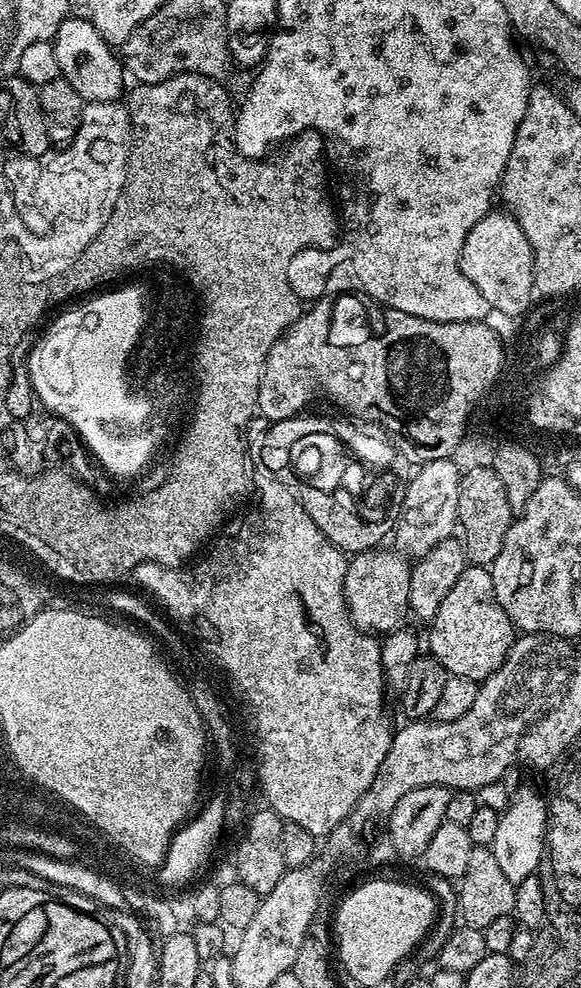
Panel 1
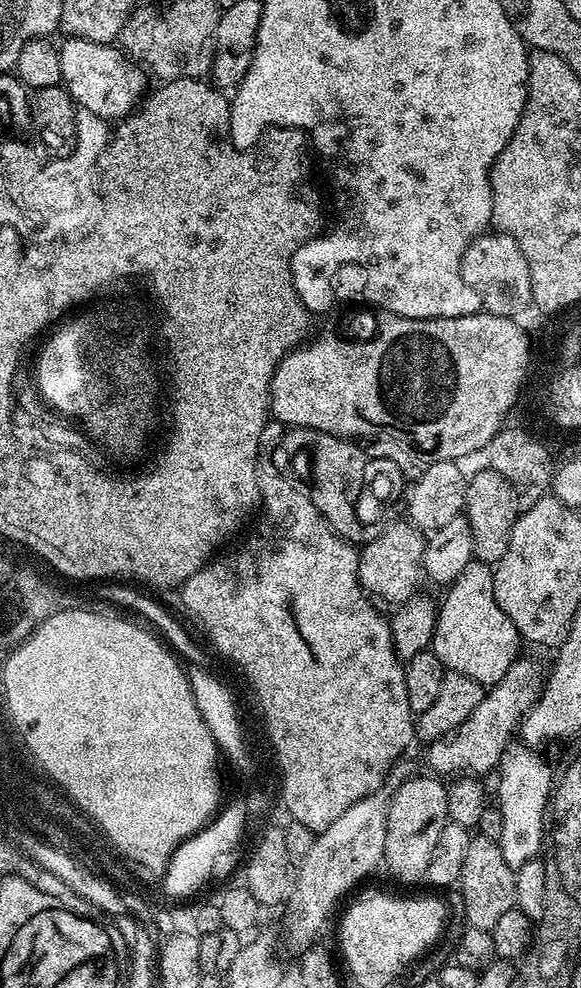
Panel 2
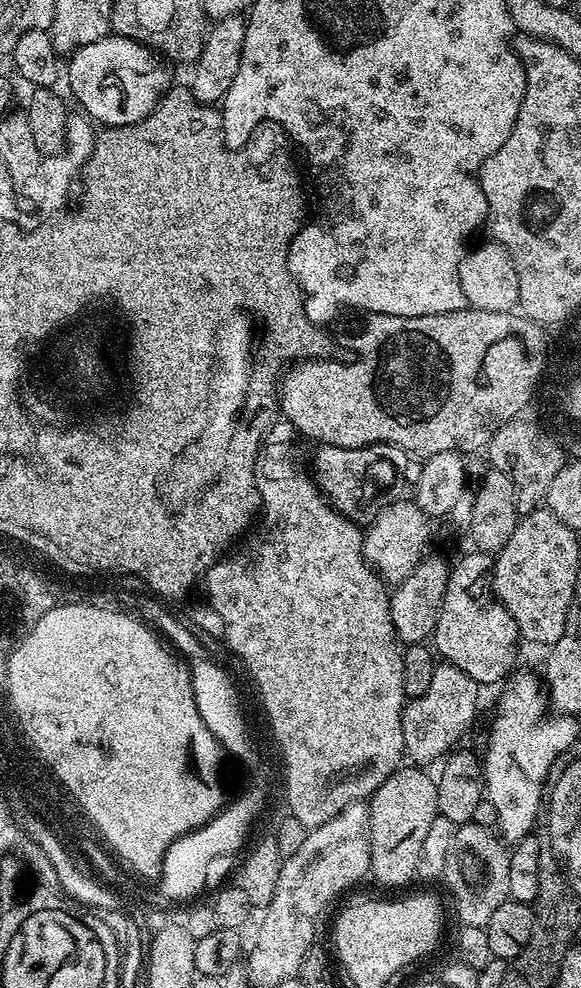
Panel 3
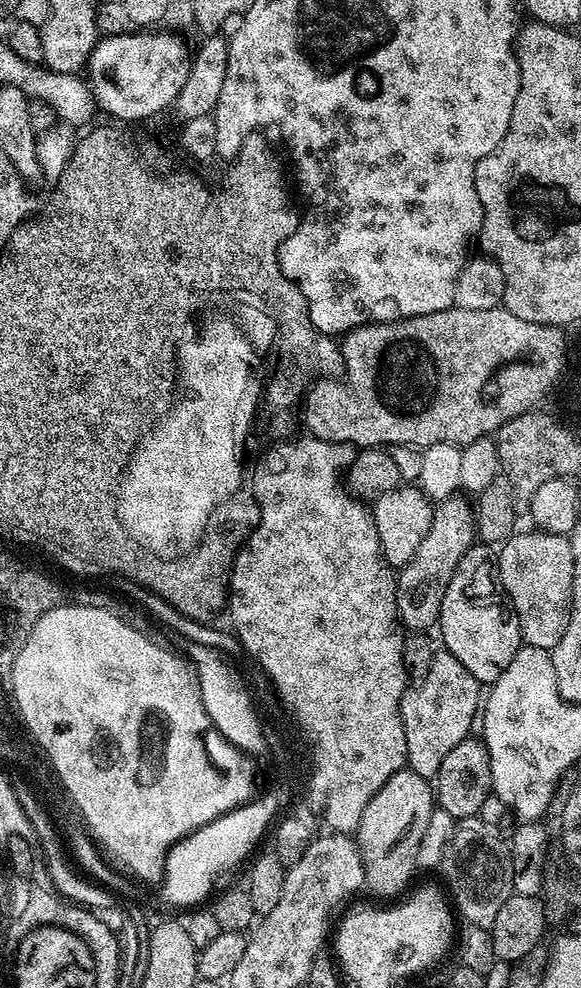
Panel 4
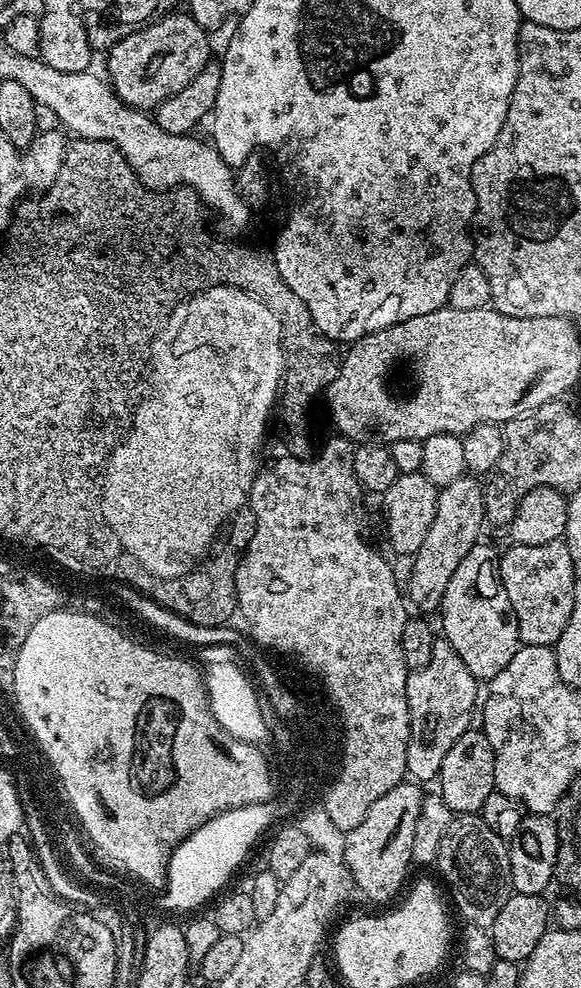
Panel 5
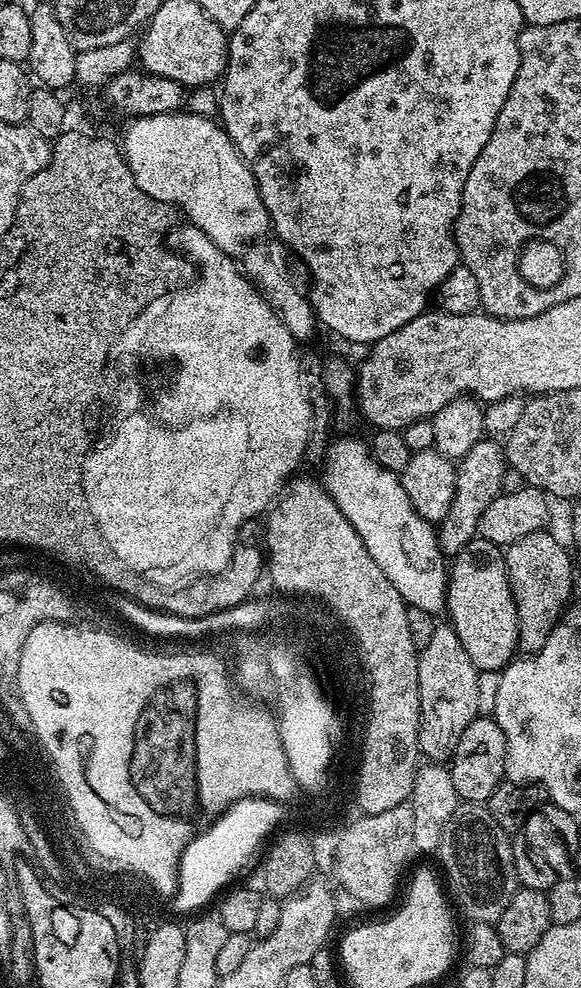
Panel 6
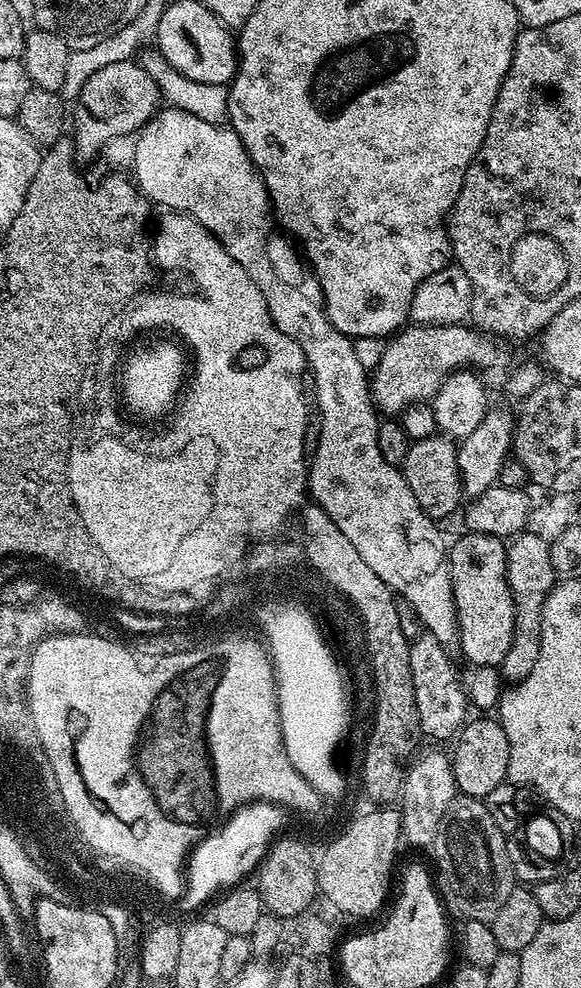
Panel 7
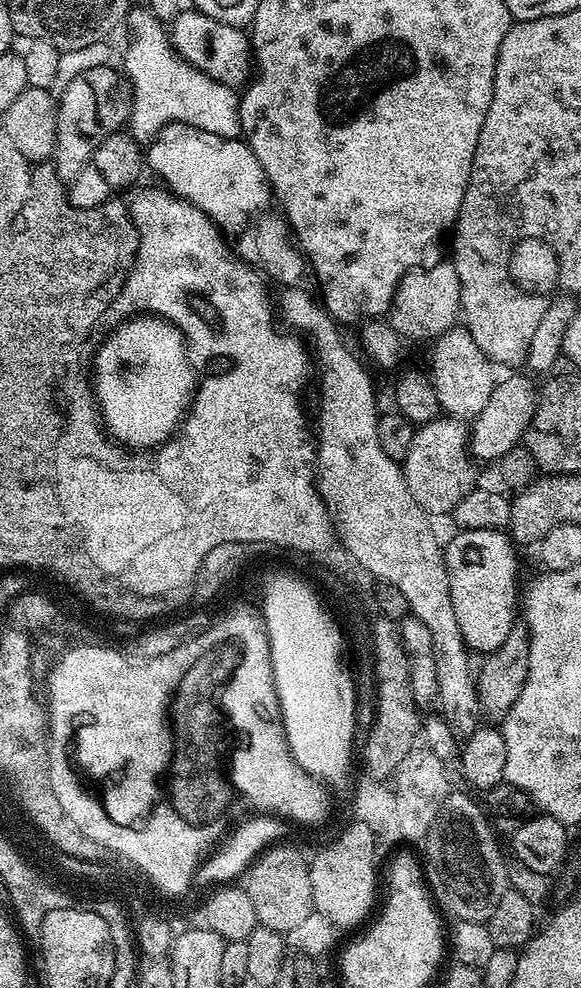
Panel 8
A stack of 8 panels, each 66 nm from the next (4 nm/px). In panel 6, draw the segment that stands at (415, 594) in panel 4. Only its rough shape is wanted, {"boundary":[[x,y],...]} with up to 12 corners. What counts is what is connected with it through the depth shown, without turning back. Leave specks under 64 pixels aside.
{"boundary":[[482,438],[456,464],[454,502],[439,521],[441,552],[477,539],[500,495],[504,449]]}

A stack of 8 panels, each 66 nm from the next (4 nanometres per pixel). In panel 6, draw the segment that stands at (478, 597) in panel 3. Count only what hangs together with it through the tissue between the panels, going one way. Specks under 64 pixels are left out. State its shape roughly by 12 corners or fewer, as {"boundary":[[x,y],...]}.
{"boundary":[[501,545],[455,553],[446,616],[470,662],[499,673],[518,652]]}

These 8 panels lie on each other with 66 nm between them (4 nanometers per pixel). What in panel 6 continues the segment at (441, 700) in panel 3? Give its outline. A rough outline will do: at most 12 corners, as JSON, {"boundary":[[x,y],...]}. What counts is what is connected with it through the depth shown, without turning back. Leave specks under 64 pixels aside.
{"boundary":[[451,626],[419,649],[416,747],[444,762],[480,708]]}

